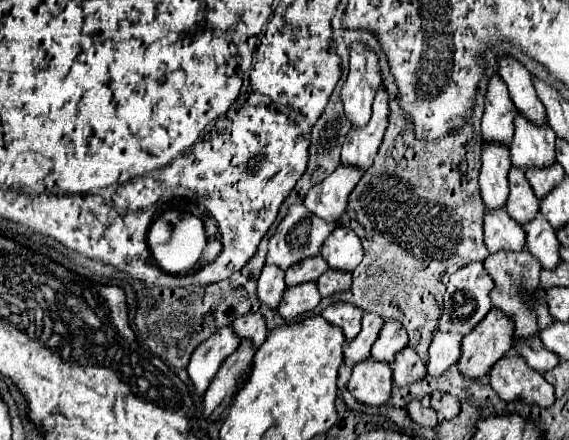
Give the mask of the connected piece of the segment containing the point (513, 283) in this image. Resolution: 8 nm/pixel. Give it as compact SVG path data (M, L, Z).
M523 248L521 252L497 252L497 254L489 254L487 260L483 262L483 266L489 272L489 276L493 276L493 280L495 280L495 288L491 292L493 306L497 306L505 314L513 316L515 336L517 338L525 338L529 334L539 332L535 314L529 310L529 306L523 302L523 296L521 296L521 292L533 292L539 286L539 272L541 272L539 260L527 248Z

